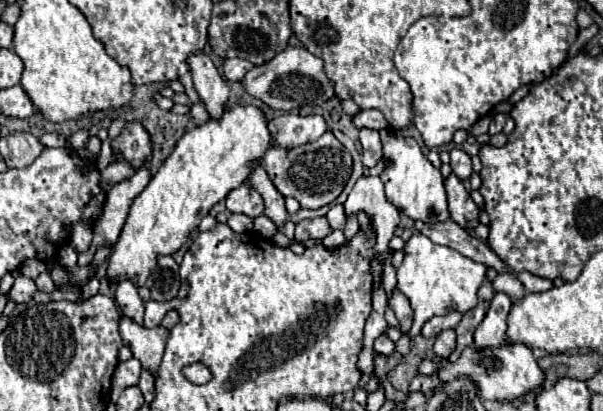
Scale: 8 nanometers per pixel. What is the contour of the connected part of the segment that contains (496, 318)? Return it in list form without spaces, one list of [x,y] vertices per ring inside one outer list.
[[[496,293],[484,321],[474,331],[474,347],[488,349],[500,347],[506,341],[506,317],[510,313],[512,299],[506,293]]]

